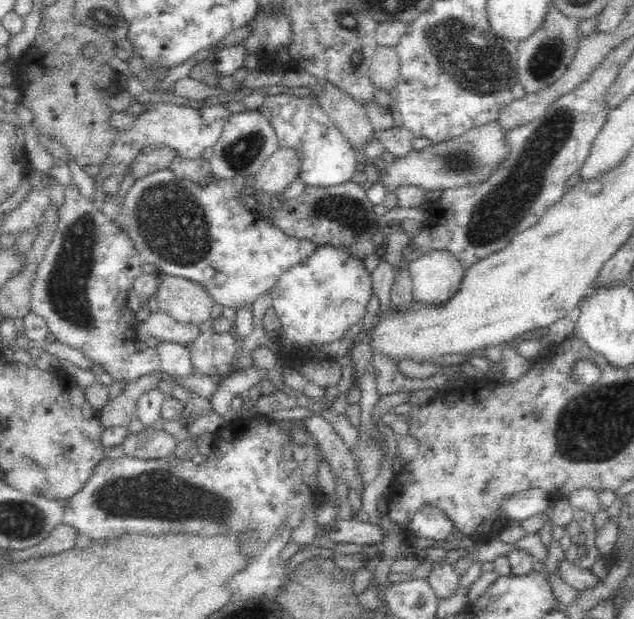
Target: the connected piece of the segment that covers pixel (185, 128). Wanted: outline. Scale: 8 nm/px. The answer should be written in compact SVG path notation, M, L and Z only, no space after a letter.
M151 102L145 105L146 110L135 115L137 119L124 131L118 131L109 147L109 157L101 161L100 172L94 176L95 180L102 181L104 195L116 195L116 201L122 206L118 196L120 183L125 175L127 166L133 163L136 155L148 145L167 146L175 150L176 155L182 158L195 159L207 147L213 147L220 138L223 127L229 122L231 113L223 104L215 104L202 109L193 109L183 105L169 104L167 102Z

